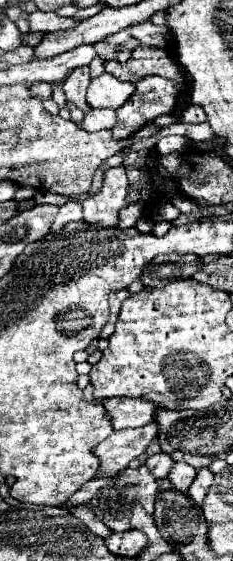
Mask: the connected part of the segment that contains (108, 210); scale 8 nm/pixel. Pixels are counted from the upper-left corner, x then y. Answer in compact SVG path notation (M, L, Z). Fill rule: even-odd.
M113 167L105 173L101 191L95 197L83 201L83 219L101 227L117 227L119 211L125 207L129 183L125 167Z

